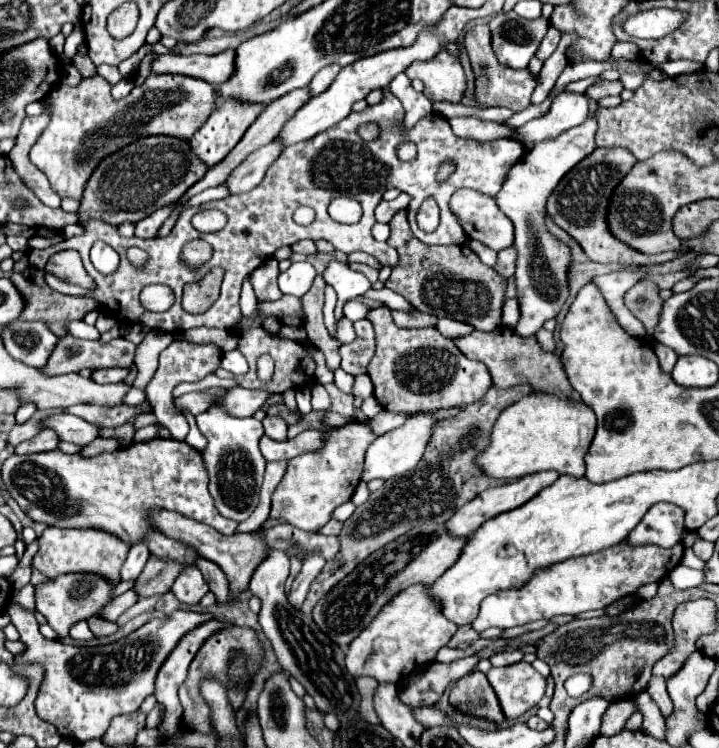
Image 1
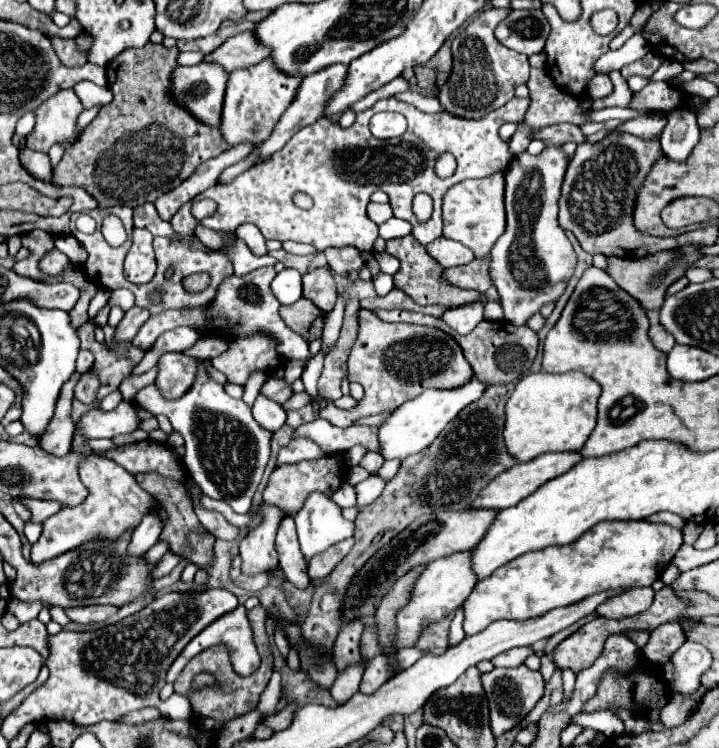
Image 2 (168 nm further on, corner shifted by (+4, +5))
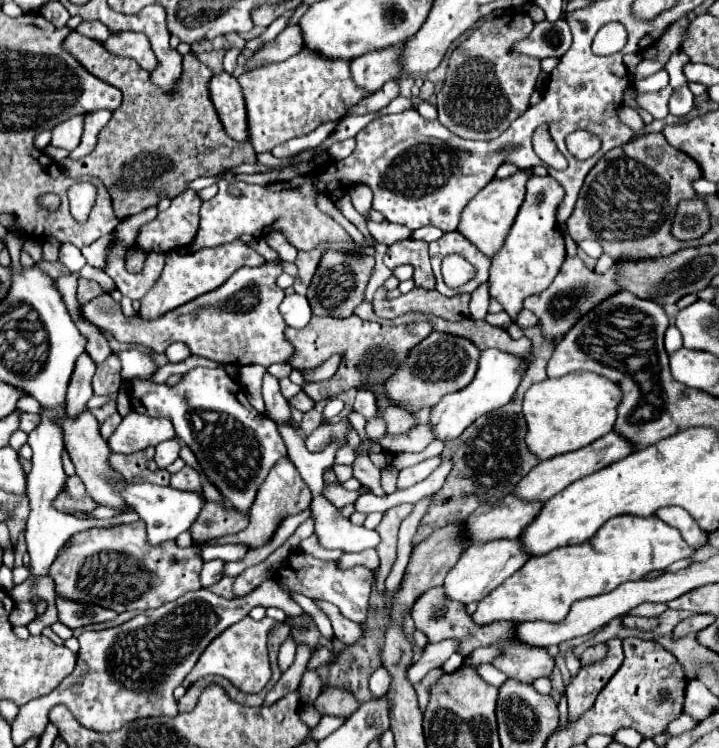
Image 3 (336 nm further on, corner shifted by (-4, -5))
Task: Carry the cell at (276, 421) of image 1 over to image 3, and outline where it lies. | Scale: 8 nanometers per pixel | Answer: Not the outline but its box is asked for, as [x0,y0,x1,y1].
[262,373,290,425]

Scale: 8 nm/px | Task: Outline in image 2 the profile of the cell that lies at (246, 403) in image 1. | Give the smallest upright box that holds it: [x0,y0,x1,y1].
[260,379,292,403]

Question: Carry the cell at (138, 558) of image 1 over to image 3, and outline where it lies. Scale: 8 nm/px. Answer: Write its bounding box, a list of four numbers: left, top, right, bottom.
[116,481,204,545]

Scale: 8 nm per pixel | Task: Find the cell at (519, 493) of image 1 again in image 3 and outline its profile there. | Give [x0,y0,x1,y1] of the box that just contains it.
[514,431,634,501]

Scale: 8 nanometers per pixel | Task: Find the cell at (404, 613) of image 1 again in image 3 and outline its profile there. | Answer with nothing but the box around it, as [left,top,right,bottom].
[444,539,530,605]

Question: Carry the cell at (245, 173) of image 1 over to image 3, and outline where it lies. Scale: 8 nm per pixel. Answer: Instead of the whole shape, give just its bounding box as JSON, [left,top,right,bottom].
[350,41,406,93]

